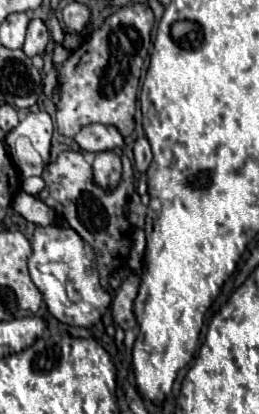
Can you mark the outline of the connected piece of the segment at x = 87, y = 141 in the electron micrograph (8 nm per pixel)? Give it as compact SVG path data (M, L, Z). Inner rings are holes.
M100 123L82 127L74 139L82 151L92 151L92 153L124 145L124 139L114 125L100 125Z

